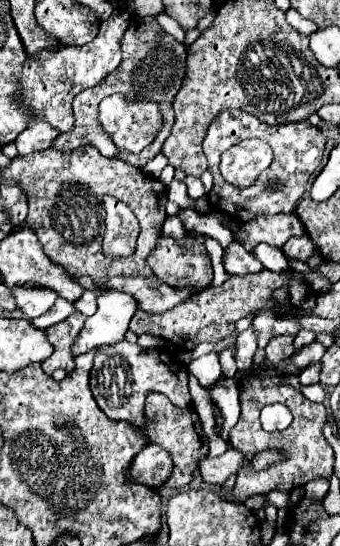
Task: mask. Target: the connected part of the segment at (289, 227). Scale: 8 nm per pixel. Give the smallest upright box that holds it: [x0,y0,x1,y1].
[234,214,304,252]

